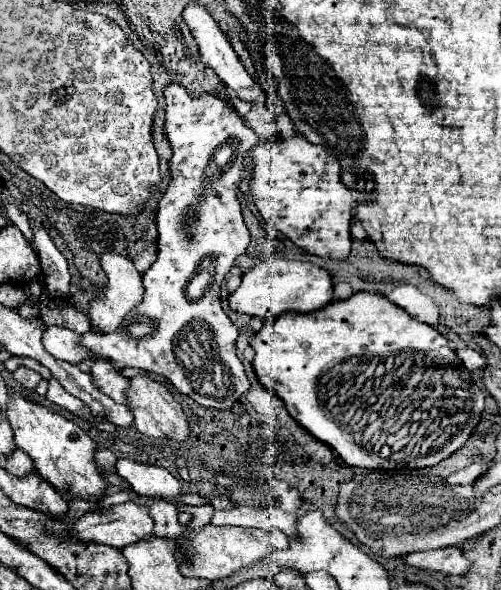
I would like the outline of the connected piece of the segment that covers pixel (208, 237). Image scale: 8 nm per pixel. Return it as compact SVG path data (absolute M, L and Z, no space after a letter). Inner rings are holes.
M171 84L165 88L167 114L165 134L171 142L171 184L159 198L157 210L157 260L143 274L145 294L141 304L127 316L127 322L111 334L99 336L97 332L85 332L81 344L87 346L93 356L109 360L113 366L133 366L147 372L165 376L181 394L193 398L207 408L231 408L247 390L249 380L243 370L243 362L237 356L237 326L227 318L221 308L219 288L221 280L233 266L235 258L249 246L249 230L243 222L239 186L247 178L249 170L245 158L251 148L257 146L257 134L245 126L243 118L225 102L213 94L191 98L183 86ZM127 330L147 330L143 336L131 336Z

